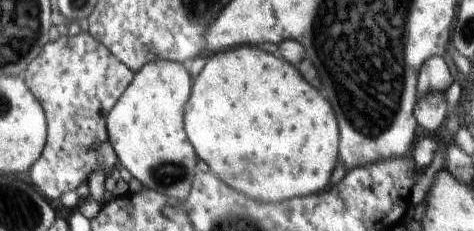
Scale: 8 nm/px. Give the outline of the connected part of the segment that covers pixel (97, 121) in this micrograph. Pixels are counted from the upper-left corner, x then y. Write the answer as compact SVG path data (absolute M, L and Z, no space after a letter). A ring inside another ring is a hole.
M80 31L74 36L60 37L58 41L48 43L43 51L40 51L39 56L27 68L26 75L22 77L31 88L32 95L40 101L47 121L47 141L44 150L38 161L30 167L26 177L47 199L56 201L63 193L74 192L79 185L87 183L89 177L102 167L107 170L106 173L119 167L120 162L109 143L106 117L126 87L131 86L135 76L122 60L116 59L114 53L106 45L92 36L89 31Z

